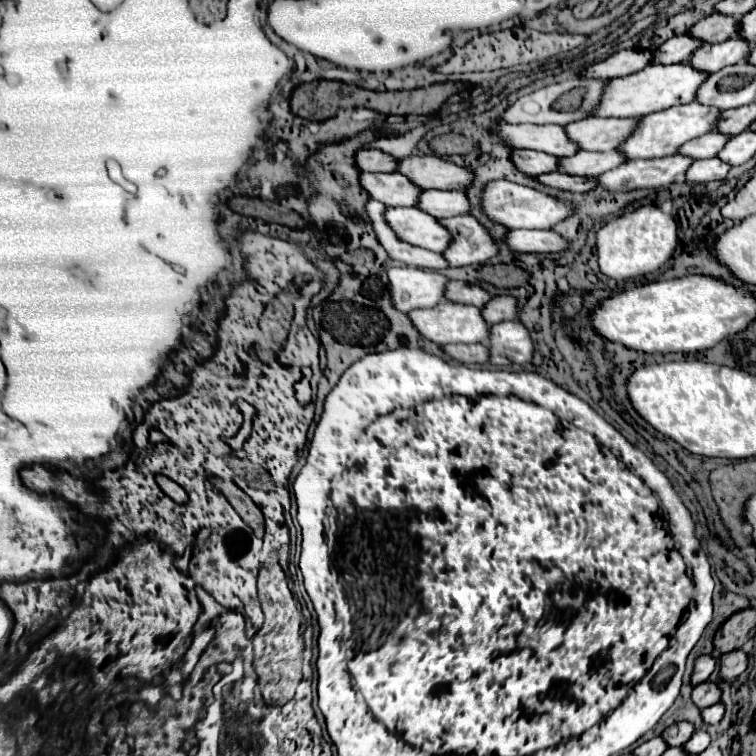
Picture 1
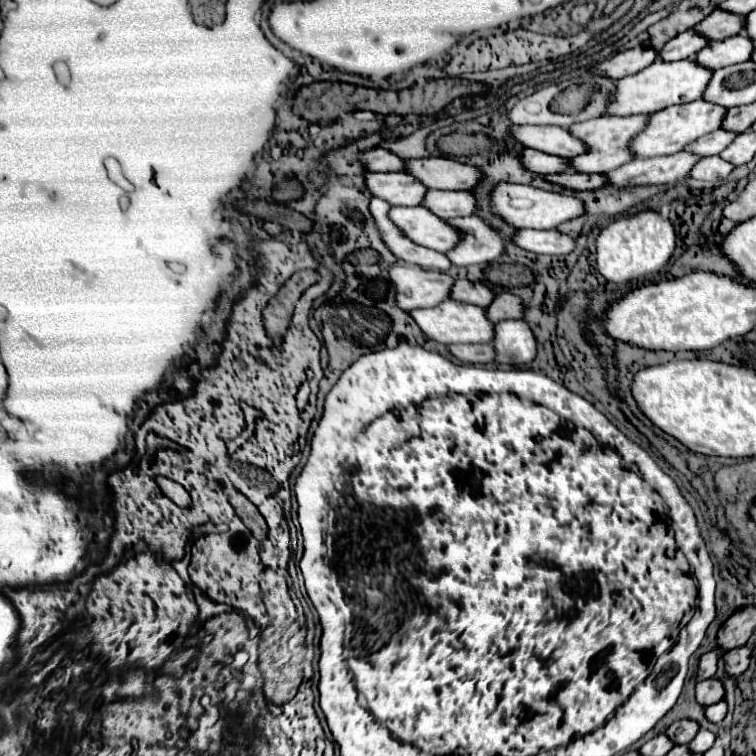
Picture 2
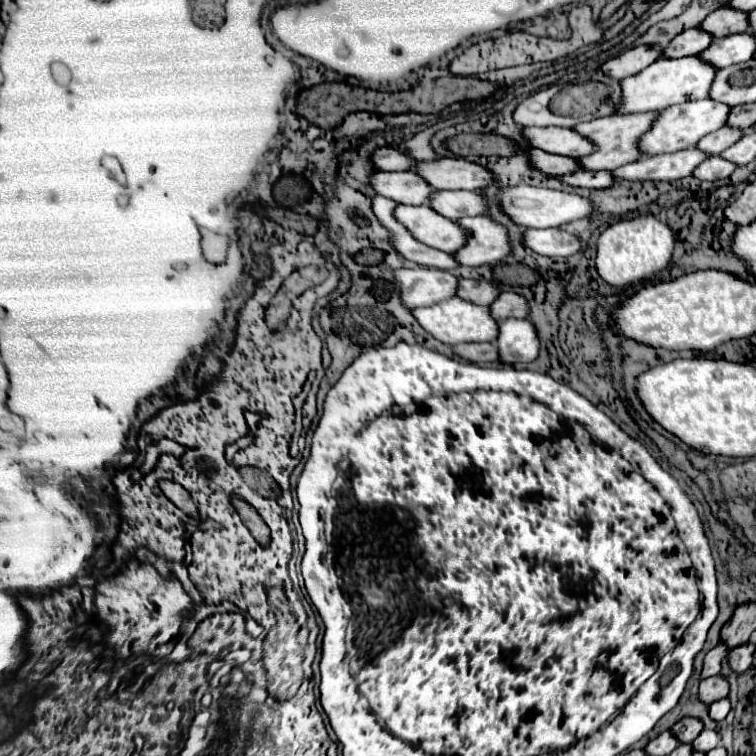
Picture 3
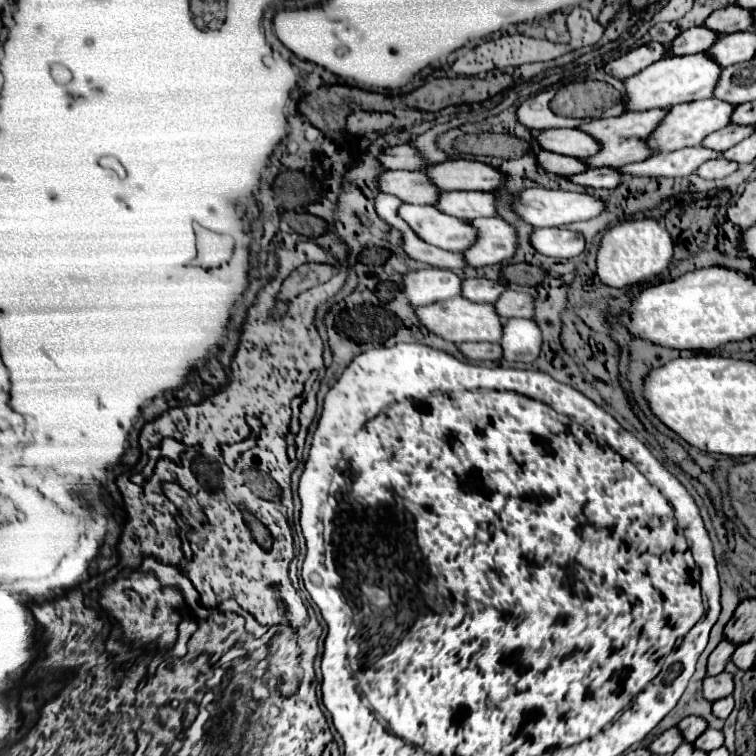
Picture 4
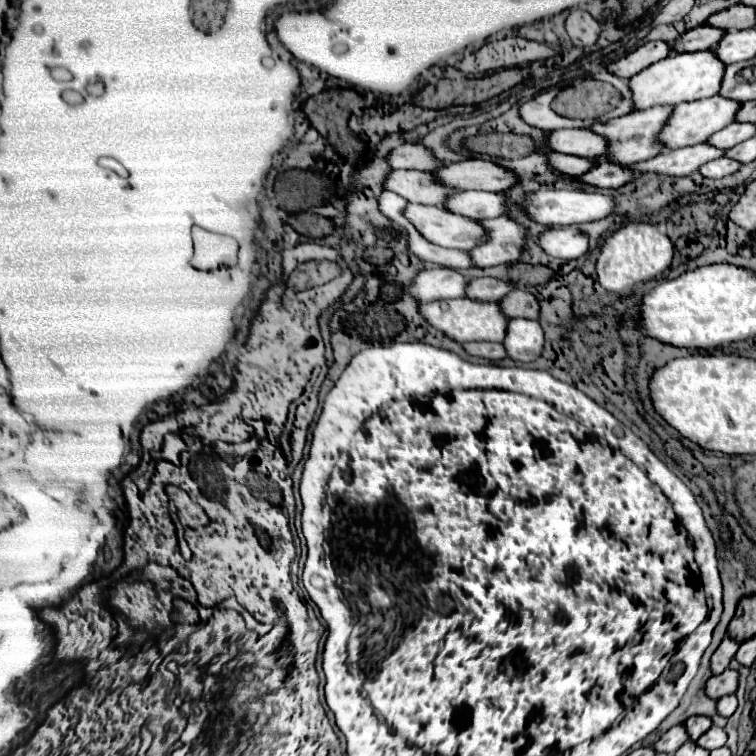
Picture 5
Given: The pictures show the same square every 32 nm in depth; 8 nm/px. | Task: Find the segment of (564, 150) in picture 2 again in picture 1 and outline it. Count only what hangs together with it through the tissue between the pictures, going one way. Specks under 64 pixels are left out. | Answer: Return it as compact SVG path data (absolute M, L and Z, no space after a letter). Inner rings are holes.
M504 124L500 128L500 136L510 148L532 148L558 158L574 156L580 152L576 150L576 144L570 144L564 128L556 124Z

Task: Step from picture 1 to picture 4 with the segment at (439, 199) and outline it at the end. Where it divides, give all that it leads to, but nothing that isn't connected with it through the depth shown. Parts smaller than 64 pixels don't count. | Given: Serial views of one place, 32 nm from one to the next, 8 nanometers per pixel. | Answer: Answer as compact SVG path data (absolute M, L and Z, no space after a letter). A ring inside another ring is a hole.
M444 192L438 208L458 218L482 218L498 214L498 200L492 192Z

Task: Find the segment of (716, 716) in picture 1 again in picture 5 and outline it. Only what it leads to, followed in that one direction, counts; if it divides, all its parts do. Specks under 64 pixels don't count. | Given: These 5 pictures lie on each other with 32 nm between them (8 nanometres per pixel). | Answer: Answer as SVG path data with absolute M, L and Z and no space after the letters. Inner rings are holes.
M730 694L730 696L724 696L724 698L720 698L718 700L718 714L722 714L722 716L732 716L734 712L736 712L736 708L738 708L738 698L736 698L736 694Z

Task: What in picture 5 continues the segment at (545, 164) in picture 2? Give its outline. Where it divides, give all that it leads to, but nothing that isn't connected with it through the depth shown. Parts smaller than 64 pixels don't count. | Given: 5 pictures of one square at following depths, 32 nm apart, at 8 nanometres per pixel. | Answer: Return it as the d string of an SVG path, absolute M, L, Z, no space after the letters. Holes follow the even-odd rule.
M552 152L550 162L556 170L568 174L568 176L582 176L588 170L592 170L596 164L596 158L580 158L580 156L570 156L570 154L560 154L560 152Z

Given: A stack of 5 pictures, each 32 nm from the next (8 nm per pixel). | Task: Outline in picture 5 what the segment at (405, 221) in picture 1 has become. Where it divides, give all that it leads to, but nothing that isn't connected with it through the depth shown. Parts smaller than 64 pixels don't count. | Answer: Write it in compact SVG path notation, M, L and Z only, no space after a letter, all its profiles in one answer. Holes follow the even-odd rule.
M408 204L406 218L428 242L444 248L470 250L488 240L488 230L482 224L466 216L456 216L456 212L448 212L444 206Z

